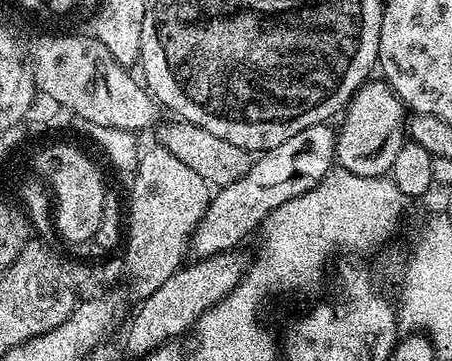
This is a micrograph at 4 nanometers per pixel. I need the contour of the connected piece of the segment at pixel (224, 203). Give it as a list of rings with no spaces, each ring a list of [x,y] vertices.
[[[323,124],[304,128],[296,132],[296,136],[284,140],[284,144],[261,151],[243,178],[221,187],[211,197],[200,224],[190,237],[189,253],[195,259],[210,258],[213,254],[223,254],[225,250],[241,247],[241,242],[261,227],[271,211],[320,184],[320,180],[335,165],[335,141],[335,127]]]

